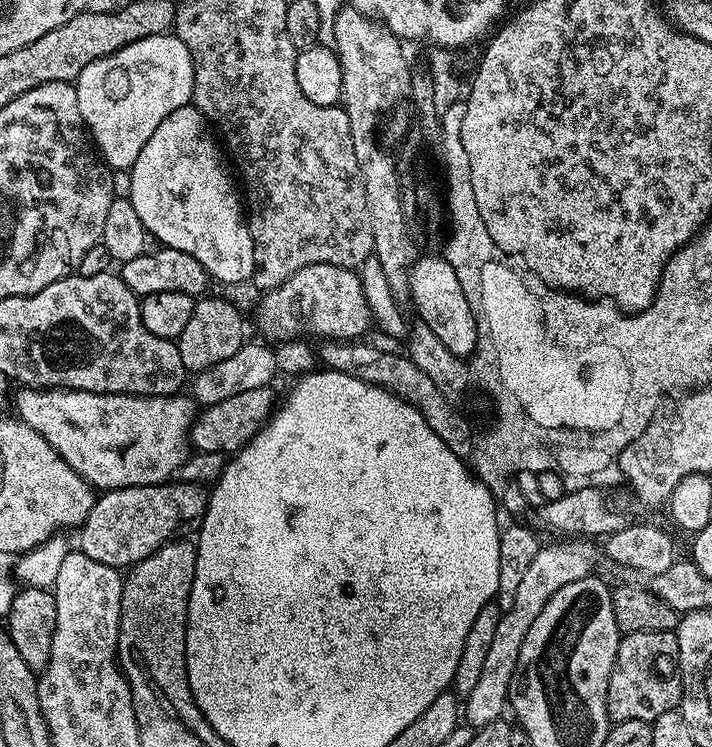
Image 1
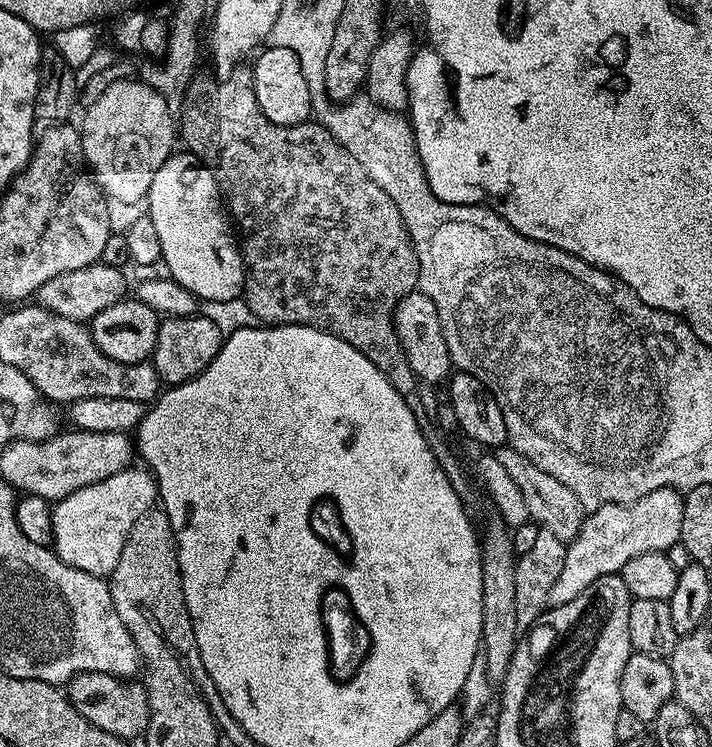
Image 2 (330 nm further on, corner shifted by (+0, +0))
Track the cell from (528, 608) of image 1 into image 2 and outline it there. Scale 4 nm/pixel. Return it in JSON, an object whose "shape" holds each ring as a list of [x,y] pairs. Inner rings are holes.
{"shape":[[[651,492],[633,504],[602,504],[585,519],[580,532],[567,545],[562,574],[550,590],[549,605],[565,604],[578,598],[598,578],[619,574],[634,558],[648,552],[666,552],[680,539],[682,510],[671,492]]]}

